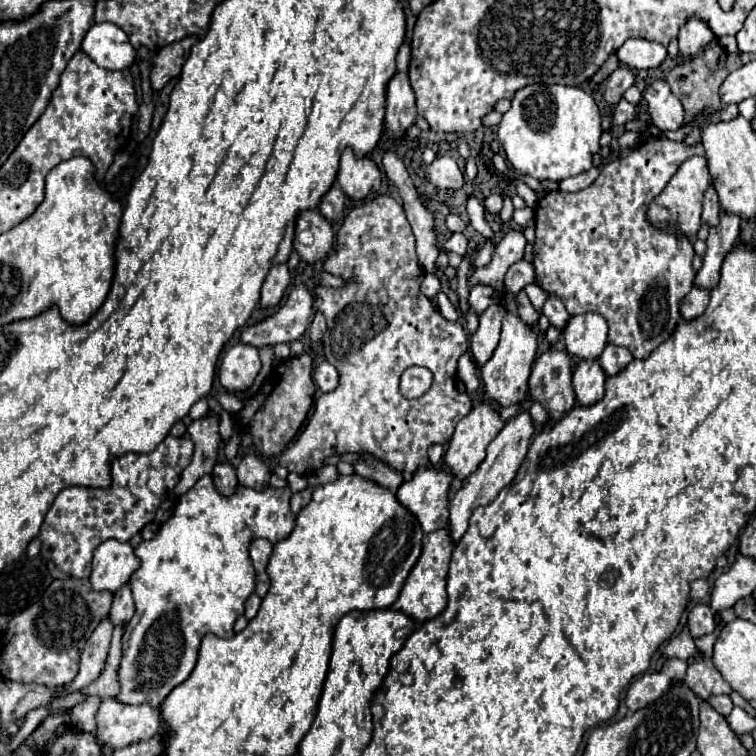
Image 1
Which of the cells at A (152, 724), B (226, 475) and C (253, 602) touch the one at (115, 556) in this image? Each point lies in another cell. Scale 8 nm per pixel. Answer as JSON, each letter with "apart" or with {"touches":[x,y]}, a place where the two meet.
{"A":"apart","B":"apart","C":"apart"}

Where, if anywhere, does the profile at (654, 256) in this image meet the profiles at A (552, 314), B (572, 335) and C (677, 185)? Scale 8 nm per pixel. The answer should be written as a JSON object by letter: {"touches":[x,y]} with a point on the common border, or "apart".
{"A":{"touches":[560,300]},"B":{"touches":[600,314]},"C":{"touches":[660,193]}}

